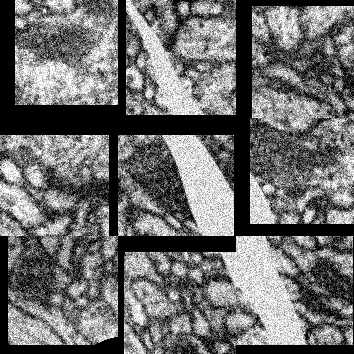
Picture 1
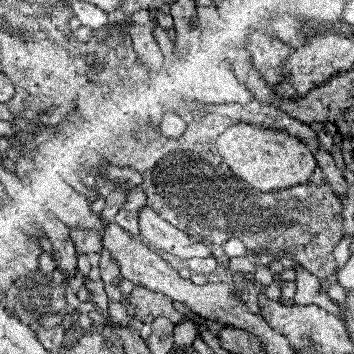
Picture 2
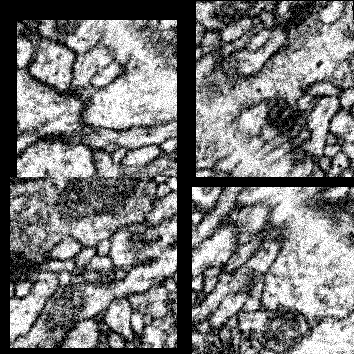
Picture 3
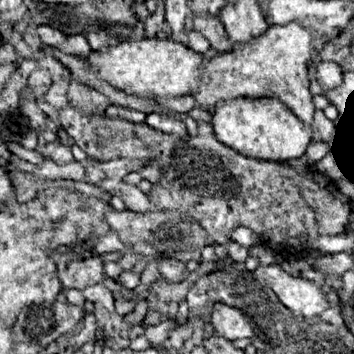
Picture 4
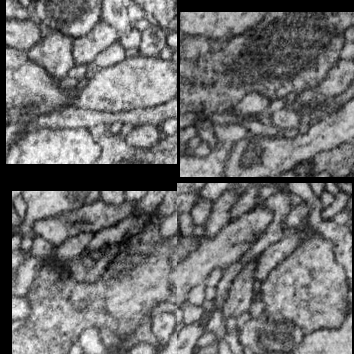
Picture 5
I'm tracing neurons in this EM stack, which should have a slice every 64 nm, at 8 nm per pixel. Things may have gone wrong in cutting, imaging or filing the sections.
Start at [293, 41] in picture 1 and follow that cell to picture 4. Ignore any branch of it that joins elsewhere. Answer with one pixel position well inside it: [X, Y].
[242, 17]

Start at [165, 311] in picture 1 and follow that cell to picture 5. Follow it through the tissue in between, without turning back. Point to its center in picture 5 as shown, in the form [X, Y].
[341, 163]

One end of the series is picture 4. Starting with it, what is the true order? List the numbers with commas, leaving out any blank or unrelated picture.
4, 3, 5, 2, 1

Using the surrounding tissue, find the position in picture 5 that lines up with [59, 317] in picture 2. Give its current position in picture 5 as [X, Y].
[243, 349]

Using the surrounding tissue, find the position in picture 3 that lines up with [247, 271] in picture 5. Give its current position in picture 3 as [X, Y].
[249, 259]

